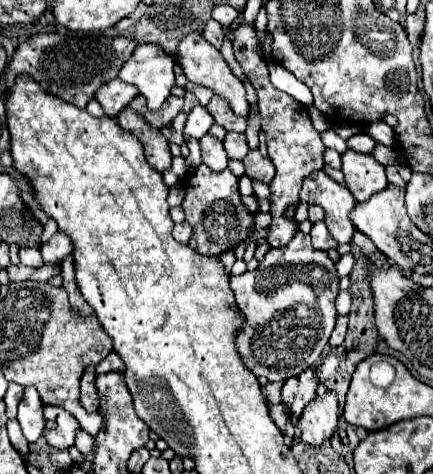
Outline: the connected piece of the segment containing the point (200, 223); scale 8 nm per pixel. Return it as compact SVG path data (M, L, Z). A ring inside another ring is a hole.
M200 164L192 174L184 178L186 194L182 200L182 210L186 212L186 222L192 226L192 248L198 254L220 258L222 252L234 250L240 242L248 240L254 234L254 214L242 204L238 192L238 178L230 168L222 172L208 170Z

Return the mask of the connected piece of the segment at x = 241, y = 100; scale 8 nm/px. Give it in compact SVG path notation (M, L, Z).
M190 32L188 36L182 38L182 42L178 46L178 64L180 64L182 72L186 74L186 78L190 82L208 86L210 90L214 90L214 94L218 94L218 96L222 96L222 98L226 98L230 102L234 114L248 116L248 100L246 100L244 84L232 74L230 66L226 64L226 60L220 54L220 50L214 48L200 32Z

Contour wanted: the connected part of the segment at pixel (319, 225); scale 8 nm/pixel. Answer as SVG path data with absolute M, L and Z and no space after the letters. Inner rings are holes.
M316 222L316 224L312 226L310 236L312 236L312 246L314 246L316 250L328 252L328 250L332 250L332 248L338 248L338 242L328 234L328 228L324 226L324 222Z

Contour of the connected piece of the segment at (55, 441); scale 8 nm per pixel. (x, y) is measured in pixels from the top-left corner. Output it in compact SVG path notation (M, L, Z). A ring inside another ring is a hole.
M46 406L44 408L46 420L56 420L54 430L44 430L44 436L48 438L48 444L60 450L68 450L76 442L76 432L80 430L80 422L76 418L56 406Z

